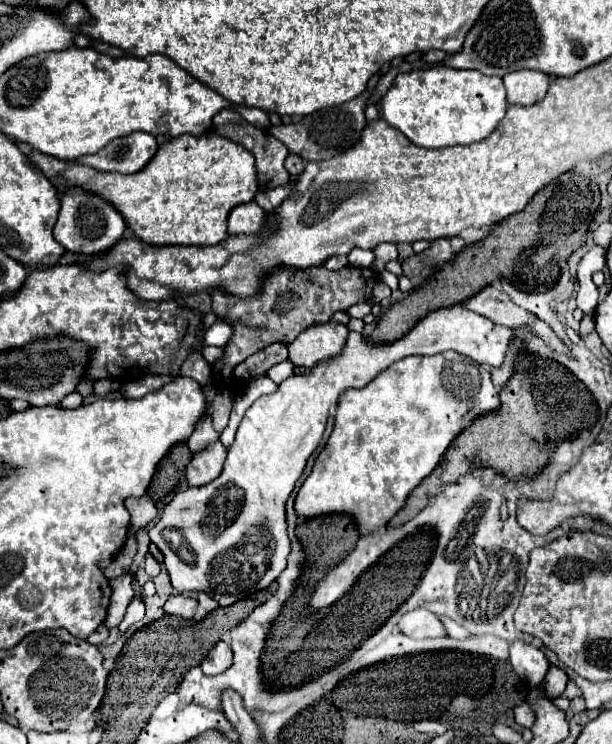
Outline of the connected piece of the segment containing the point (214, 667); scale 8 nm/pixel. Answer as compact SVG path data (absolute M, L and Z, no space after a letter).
M218 642L212 652L202 660L202 672L208 676L214 676L222 670L226 670L232 664L232 648L226 642Z

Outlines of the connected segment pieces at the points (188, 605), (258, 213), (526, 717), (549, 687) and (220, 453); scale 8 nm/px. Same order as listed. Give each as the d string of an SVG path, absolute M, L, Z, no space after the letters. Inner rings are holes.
M172 596L168 598L168 602L164 604L164 610L168 614L176 614L176 616L182 616L182 618L192 618L194 616L194 608L198 606L198 602L194 598L186 598L186 596Z
M256 202L240 204L228 216L228 234L252 236L262 230L264 222L266 222L266 212Z
M522 702L520 706L514 708L514 718L516 718L516 722L518 722L520 726L532 728L534 724L534 710L530 708L528 702Z
M550 666L548 674L546 674L546 676L544 676L544 680L540 682L540 686L544 688L542 692L546 692L550 698L556 698L556 696L560 696L560 694L564 692L566 682L568 682L568 676L566 676L560 668Z
M220 442L210 444L206 450L198 452L190 460L190 464L186 468L188 484L190 486L202 486L202 484L216 480L222 472L224 460L226 460L226 448Z

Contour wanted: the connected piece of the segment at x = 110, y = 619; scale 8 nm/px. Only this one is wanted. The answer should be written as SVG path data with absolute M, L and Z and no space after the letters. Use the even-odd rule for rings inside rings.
M124 574L120 578L112 578L110 580L112 598L110 598L110 608L108 608L108 616L106 616L106 626L108 628L118 626L122 622L122 618L124 618L126 606L130 602L130 598L134 596L130 582L132 582L130 574Z

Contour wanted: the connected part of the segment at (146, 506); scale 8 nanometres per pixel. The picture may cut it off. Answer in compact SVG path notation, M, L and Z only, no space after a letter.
M140 496L140 498L126 498L124 502L126 510L130 512L130 528L134 532L142 530L144 526L148 526L154 518L156 518L156 506L148 496Z

